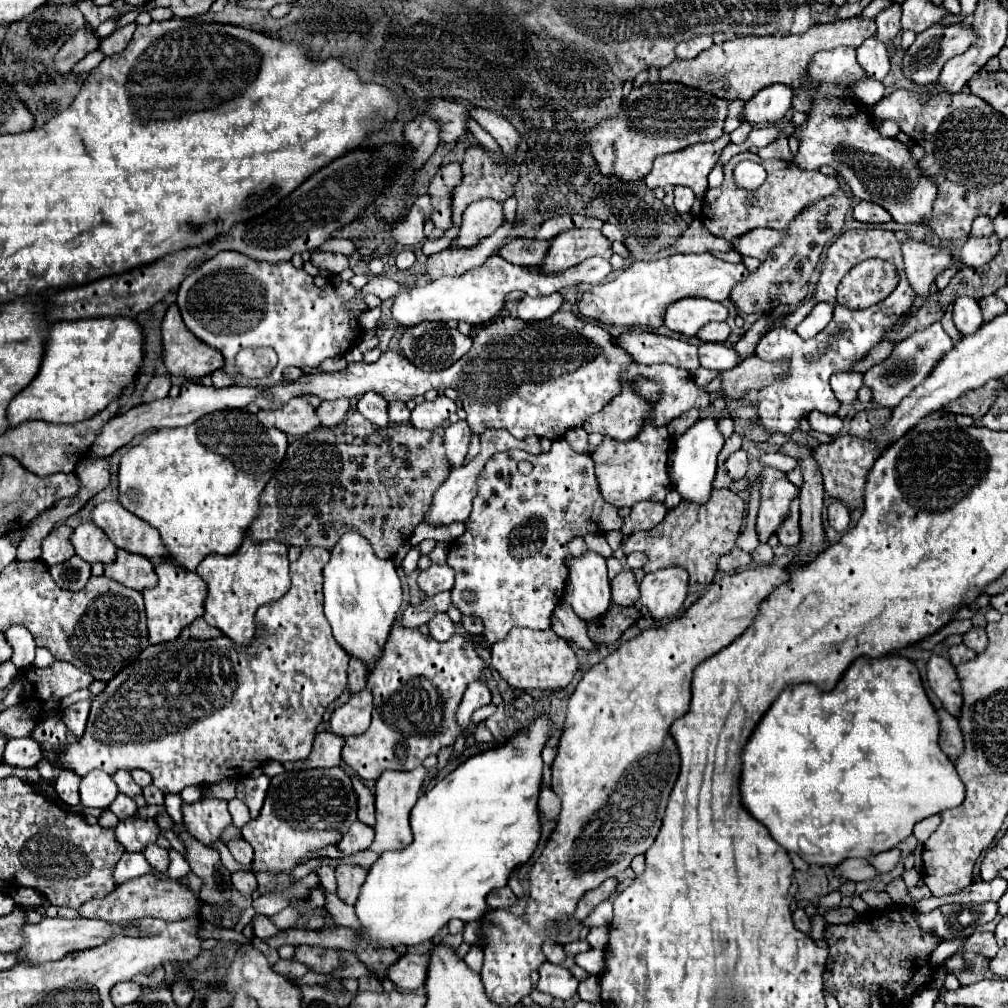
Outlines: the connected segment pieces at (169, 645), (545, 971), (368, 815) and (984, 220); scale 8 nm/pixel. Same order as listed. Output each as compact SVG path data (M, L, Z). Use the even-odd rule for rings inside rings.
M305 547L301 551L301 557L291 563L293 569L293 585L291 589L275 603L267 603L263 607L257 609L257 645L259 645L259 653L257 657L245 657L245 653L229 639L229 637L219 637L219 639L207 639L207 641L167 641L167 643L159 643L159 645L151 645L147 649L143 649L139 653L139 657L127 665L123 671L119 671L109 683L107 687L93 697L91 701L91 713L89 713L89 721L85 727L85 733L81 739L69 741L65 743L63 751L57 755L57 767L63 767L67 771L77 773L79 777L87 775L93 769L101 769L107 775L113 775L119 769L125 771L133 771L133 769L143 769L147 773L151 773L153 777L153 785L159 787L163 793L181 793L185 787L189 785L213 785L219 783L223 779L241 779L245 775L249 775L255 767L261 767L261 763L265 761L301 761L307 759L307 755L311 753L311 745L315 739L315 729L321 723L321 717L327 709L329 703L333 703L345 689L347 685L347 665L349 665L349 655L335 643L333 635L331 635L331 625L327 623L325 615L323 615L323 567L327 565L329 559L329 551L323 547Z
M545 961L539 967L539 983L537 989L543 993L549 993L557 999L571 999L577 993L577 985L579 981L569 973L569 969L561 967L561 965L553 965L549 961Z
M351 775L351 779L353 779L355 793L359 797L359 821L365 825L375 825L375 797L373 797L373 793L355 775Z
M977 217L973 221L973 227L971 227L971 237L985 237L985 235L991 235L995 229L993 229L993 221L991 217Z

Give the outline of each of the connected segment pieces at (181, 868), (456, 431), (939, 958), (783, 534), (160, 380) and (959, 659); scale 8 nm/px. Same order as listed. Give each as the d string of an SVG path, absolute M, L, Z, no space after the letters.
M169 849L170 864L166 874L156 874L155 877L160 880L180 879L187 876L190 872L190 866L186 859L175 849Z
M457 421L445 429L445 437L443 437L445 439L445 451L447 451L447 459L453 467L463 465L471 435L473 435L473 431L469 429L469 425L465 421Z
M959 939L953 941L942 942L938 945L937 949L933 951L931 959L929 959L931 965L944 964L946 959L950 958L965 943L964 940Z
M793 499L789 513L777 531L777 537L779 537L781 545L793 547L799 543L799 535L801 535L801 531L799 531L799 499Z
M153 377L149 387L143 393L143 401L149 403L149 401L155 401L155 399L165 399L169 395L169 389L171 389L169 377Z
M963 643L961 645L955 645L955 647L949 647L949 655L951 655L951 663L953 665L965 663L965 661L971 661L971 659L977 657L977 653L971 651L969 647L965 647Z

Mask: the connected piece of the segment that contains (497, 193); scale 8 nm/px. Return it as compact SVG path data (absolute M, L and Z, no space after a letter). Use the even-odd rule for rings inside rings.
M479 145L469 147L465 151L461 171L463 171L463 179L453 189L453 195L451 195L451 217L453 217L453 225L457 225L457 227L461 225L461 215L469 203L479 201L483 197L493 197L493 199L503 203L505 199L515 195L515 185L519 181L519 173L515 169L511 169L511 165L507 161L495 159L487 149L483 149Z

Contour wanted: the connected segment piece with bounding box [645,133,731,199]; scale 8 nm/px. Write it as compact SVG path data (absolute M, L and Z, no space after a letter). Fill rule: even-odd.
M721 135L719 139L711 141L711 143L695 143L691 147L685 147L683 151L675 151L675 153L665 153L665 155L659 155L653 163L653 171L645 177L645 183L647 187L655 189L655 187L665 187L665 185L687 185L695 191L695 195L699 199L703 199L705 191L707 191L707 175L711 173L711 169L715 167L723 147L729 143L729 135Z

